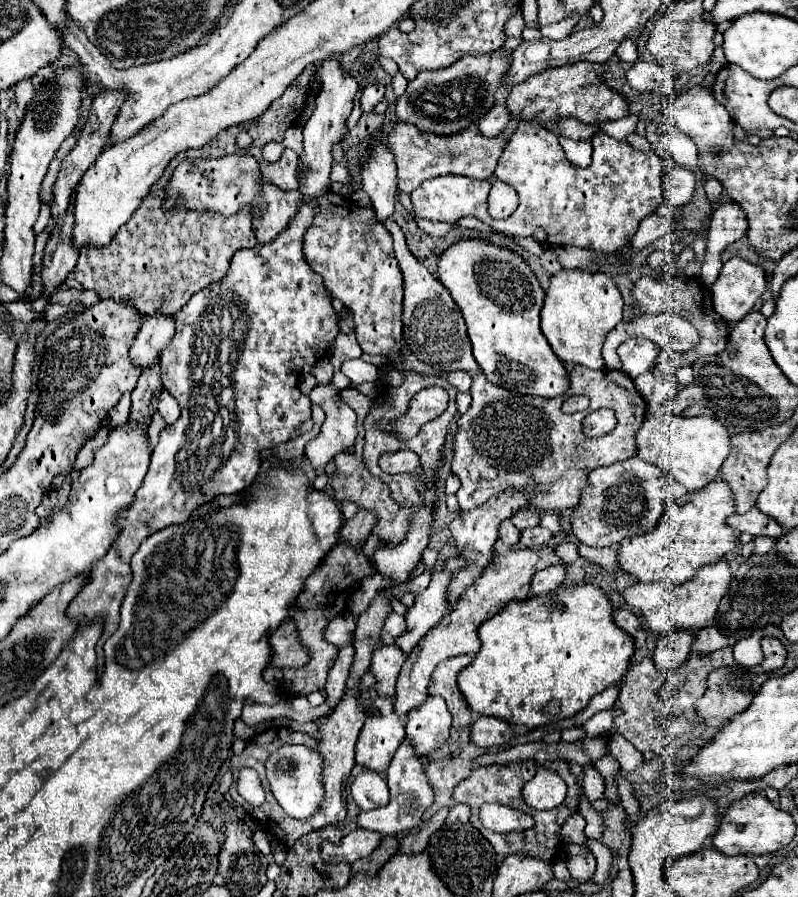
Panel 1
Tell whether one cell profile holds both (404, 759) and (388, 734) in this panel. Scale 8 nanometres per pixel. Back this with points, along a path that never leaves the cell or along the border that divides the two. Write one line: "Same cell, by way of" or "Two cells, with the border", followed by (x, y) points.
Two cells, with the border (386, 774), (397, 749), (405, 741)

